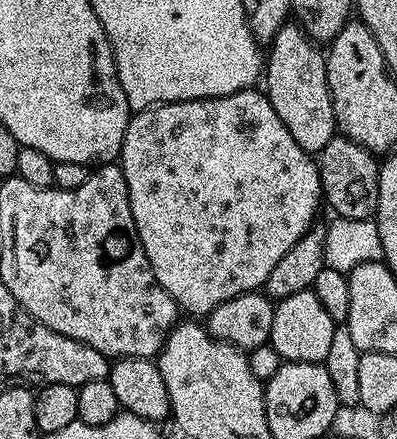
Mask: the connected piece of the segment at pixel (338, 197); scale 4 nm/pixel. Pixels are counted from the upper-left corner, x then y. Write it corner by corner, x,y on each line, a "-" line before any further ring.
337,134
322,146
318,154
320,165
320,191
325,205
328,204
336,211
339,218
362,218
370,220
375,217
378,206
378,182
380,175
380,164
377,157
367,152
358,142
350,137

